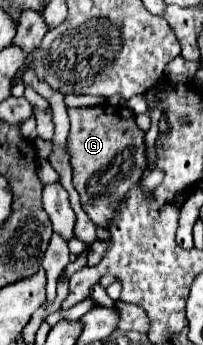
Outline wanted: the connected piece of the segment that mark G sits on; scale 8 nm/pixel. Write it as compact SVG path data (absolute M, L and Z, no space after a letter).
M102 104L94 108L68 108L68 116L70 116L70 134L66 148L70 154L74 188L80 194L84 212L98 228L104 228L110 224L112 212L118 208L120 200L144 174L144 134L134 124L134 114L126 106Z

